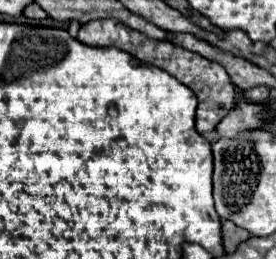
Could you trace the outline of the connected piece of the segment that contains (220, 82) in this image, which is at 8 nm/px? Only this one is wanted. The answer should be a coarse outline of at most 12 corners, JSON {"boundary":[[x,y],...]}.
{"boundary":[[116,19],[80,27],[90,47],[118,47],[188,85],[196,131],[208,133],[234,107],[222,65],[150,39]]}

